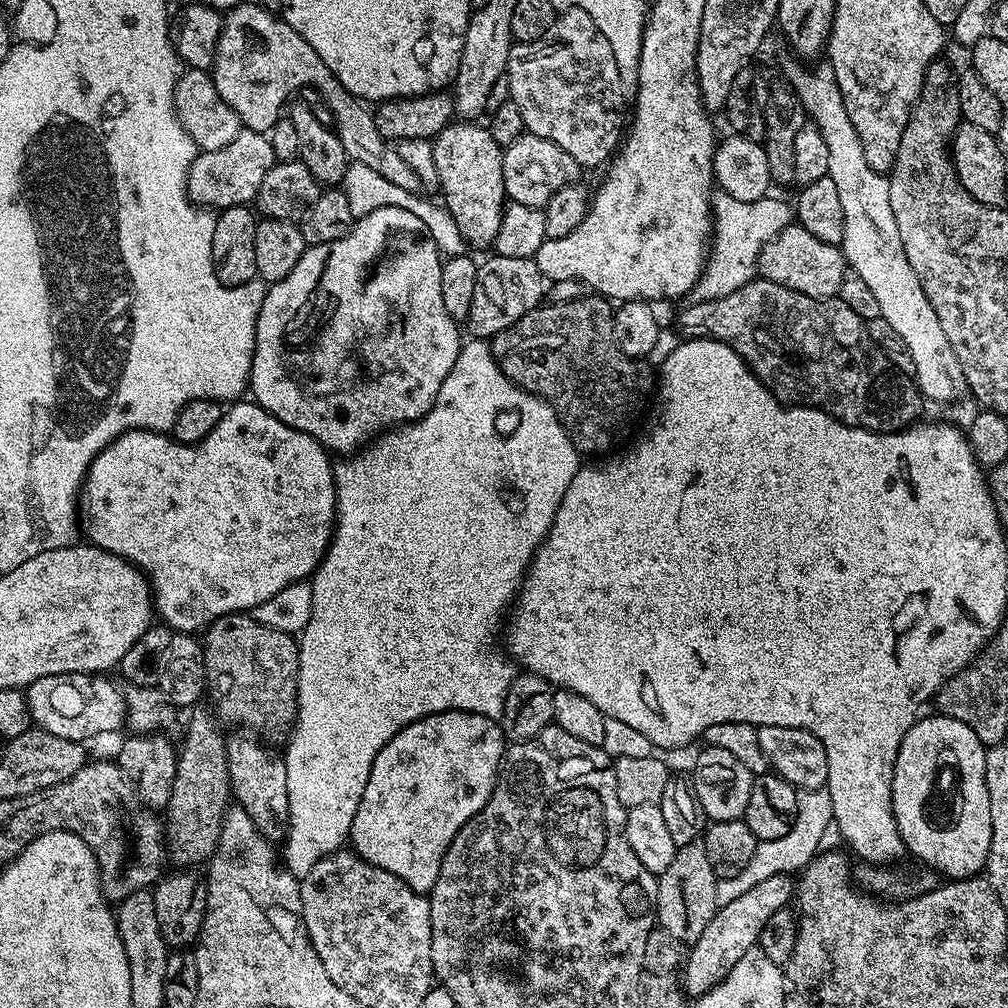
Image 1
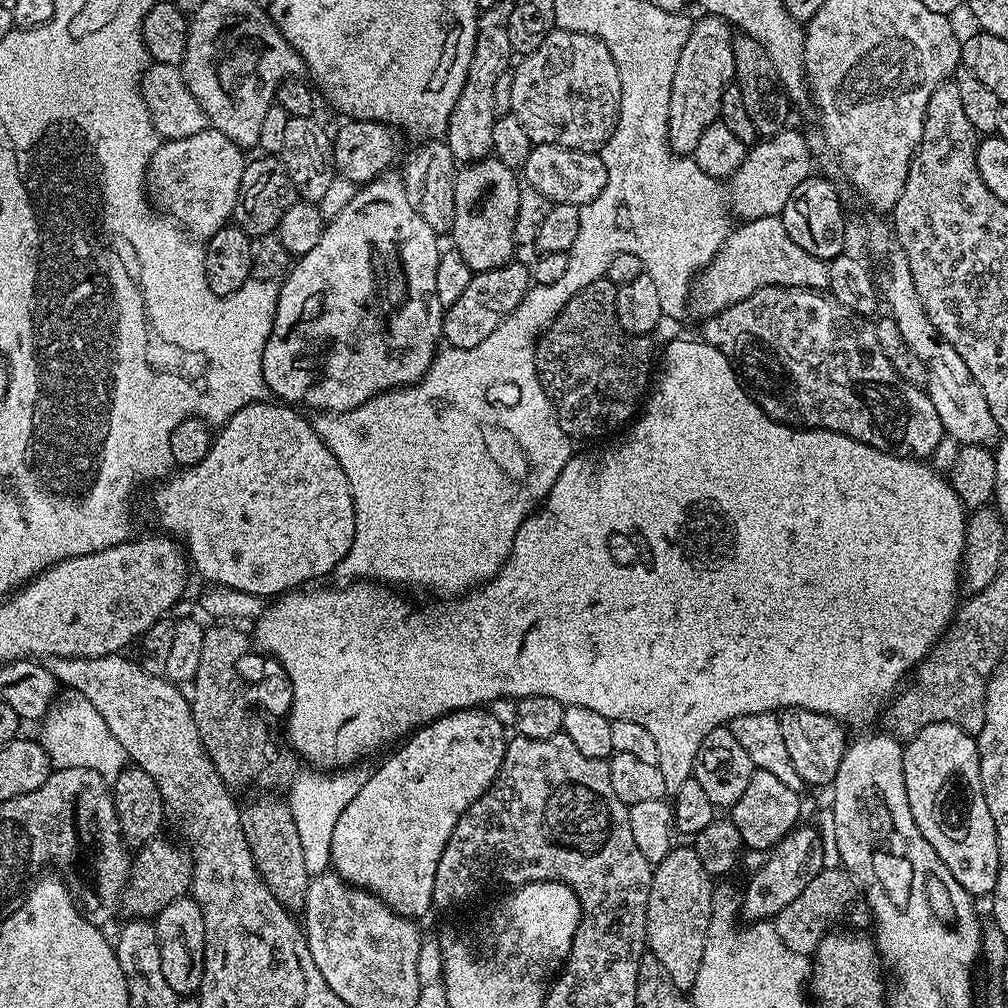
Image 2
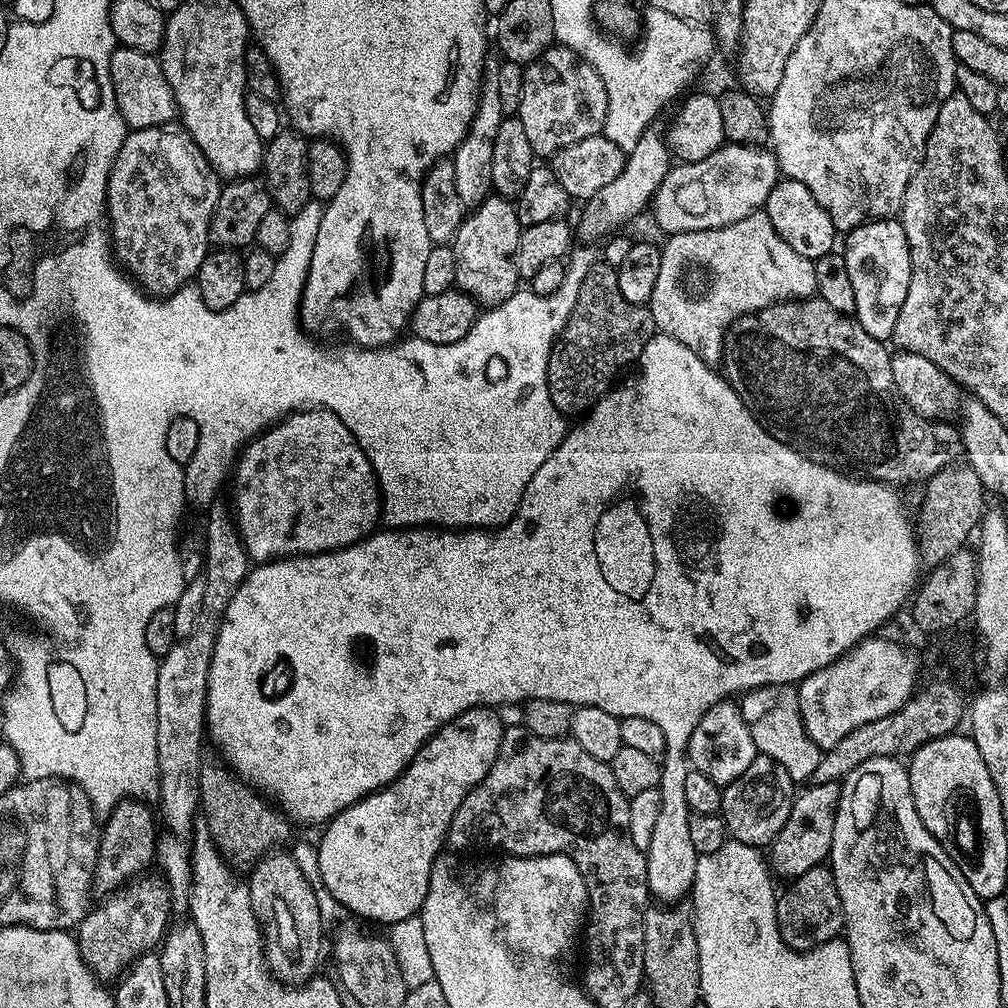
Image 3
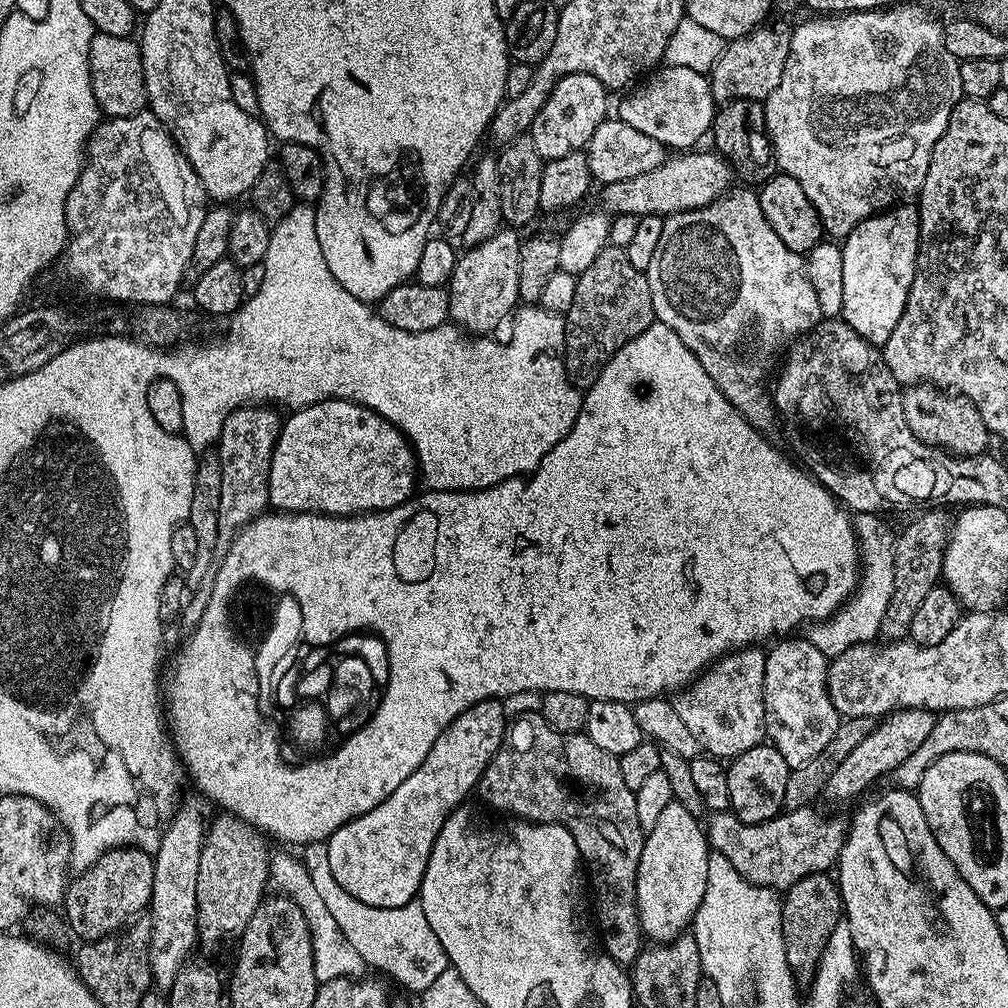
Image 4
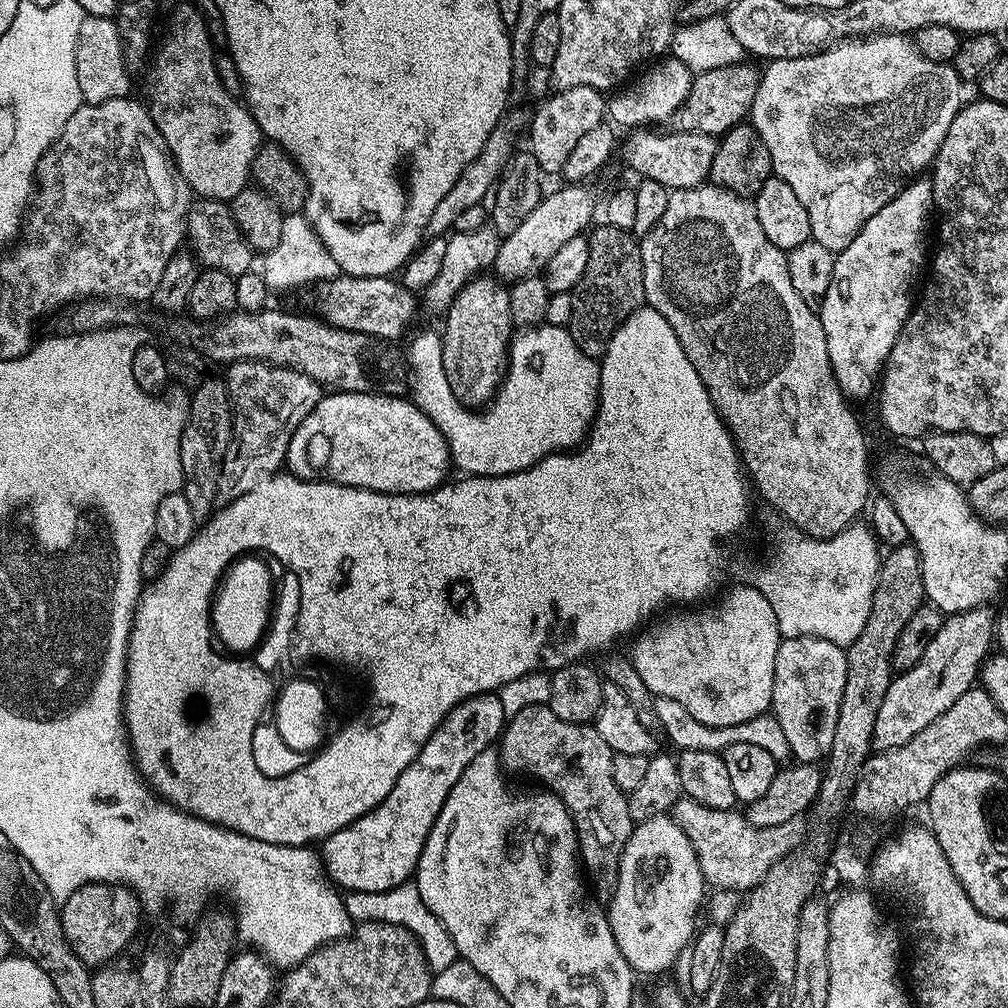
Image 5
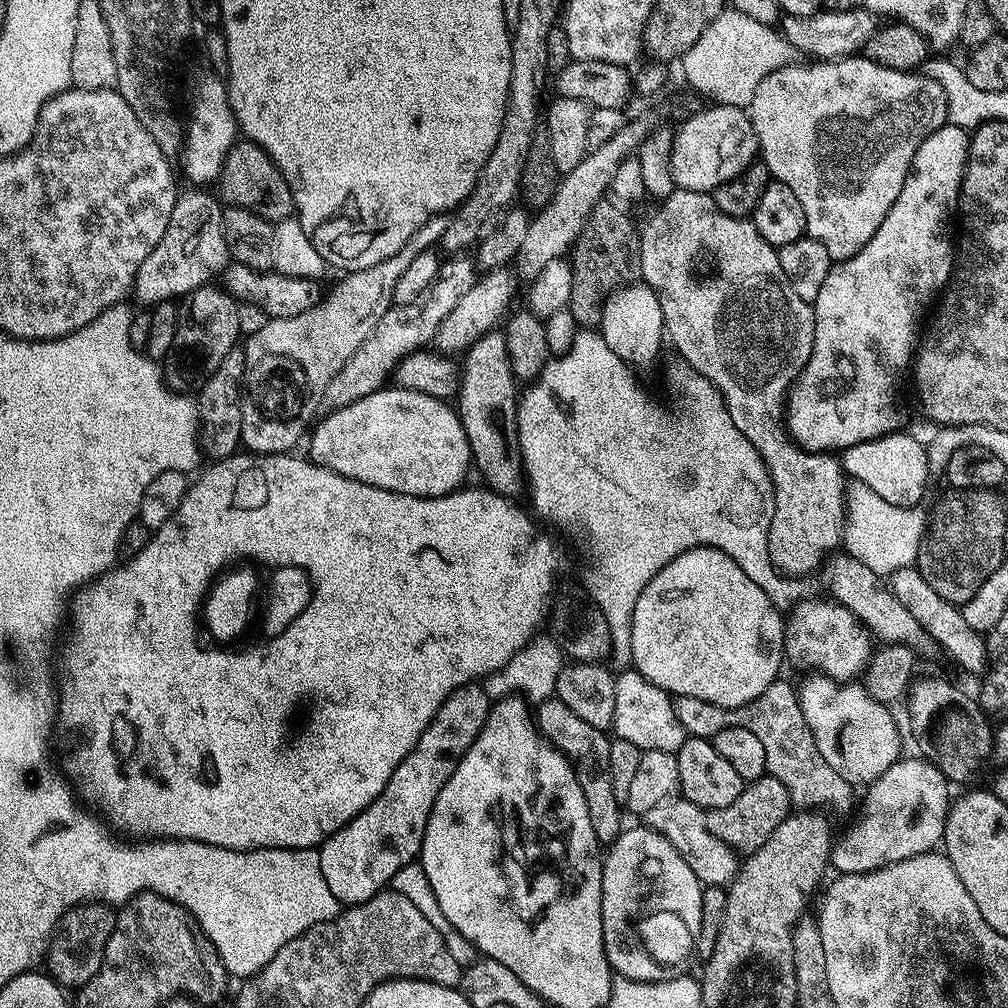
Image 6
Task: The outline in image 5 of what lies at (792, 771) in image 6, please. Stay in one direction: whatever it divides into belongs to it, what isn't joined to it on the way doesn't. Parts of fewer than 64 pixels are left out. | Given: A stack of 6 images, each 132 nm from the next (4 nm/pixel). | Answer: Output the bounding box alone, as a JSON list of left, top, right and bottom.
[656,696,792,762]

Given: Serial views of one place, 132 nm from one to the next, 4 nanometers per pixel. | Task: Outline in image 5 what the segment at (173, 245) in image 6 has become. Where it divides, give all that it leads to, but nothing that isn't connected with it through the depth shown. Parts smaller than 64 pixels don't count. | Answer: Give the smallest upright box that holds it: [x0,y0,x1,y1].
[175,198,250,276]

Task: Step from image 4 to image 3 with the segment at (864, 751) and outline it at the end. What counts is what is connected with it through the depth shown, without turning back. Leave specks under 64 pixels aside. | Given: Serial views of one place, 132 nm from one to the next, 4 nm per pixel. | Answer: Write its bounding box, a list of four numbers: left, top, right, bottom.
[770,780,840,878]

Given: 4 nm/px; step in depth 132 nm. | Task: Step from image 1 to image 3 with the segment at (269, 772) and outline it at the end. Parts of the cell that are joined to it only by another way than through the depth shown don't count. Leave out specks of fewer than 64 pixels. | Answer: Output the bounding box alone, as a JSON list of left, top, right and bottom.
[247,850,325,984]

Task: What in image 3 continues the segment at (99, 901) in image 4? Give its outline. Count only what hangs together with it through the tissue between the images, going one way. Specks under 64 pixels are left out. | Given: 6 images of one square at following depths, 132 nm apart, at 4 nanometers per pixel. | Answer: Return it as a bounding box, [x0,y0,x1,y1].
[94,798,158,894]

